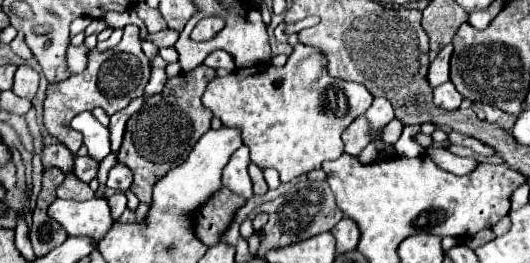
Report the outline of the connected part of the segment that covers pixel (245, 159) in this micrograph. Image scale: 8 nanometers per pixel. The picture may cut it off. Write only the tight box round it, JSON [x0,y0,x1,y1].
[222,145,252,199]

